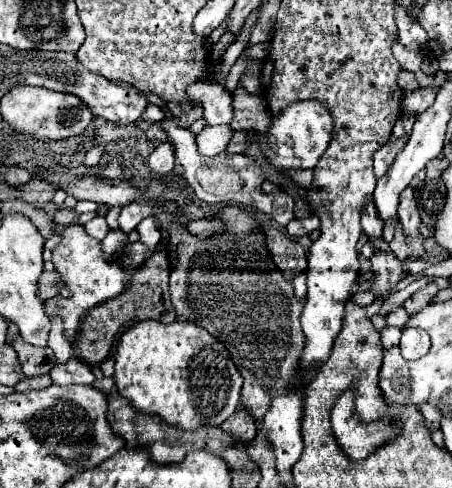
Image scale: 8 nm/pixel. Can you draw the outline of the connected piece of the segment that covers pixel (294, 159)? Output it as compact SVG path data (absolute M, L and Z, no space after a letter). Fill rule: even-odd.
M305 100L297 102L293 106L287 106L283 114L271 120L271 130L267 136L259 134L261 148L265 156L271 160L271 164L277 170L289 170L289 168L313 168L319 158L323 156L325 148L329 146L333 130L333 118L327 112L327 106L321 102Z

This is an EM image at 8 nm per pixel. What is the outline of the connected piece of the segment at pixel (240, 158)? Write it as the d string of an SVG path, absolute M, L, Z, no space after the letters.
M167 118L163 122L165 132L169 134L171 144L175 146L175 156L179 158L179 164L185 170L185 178L189 182L189 186L195 190L197 198L207 202L207 204L229 204L229 202L237 202L237 204L245 204L245 206L253 206L261 212L267 212L273 216L273 220L277 220L281 226L285 226L291 218L294 218L294 201L289 194L285 194L283 190L273 190L269 194L265 194L261 190L261 184L265 182L263 176L263 168L249 156L243 154L217 154L213 158L203 156L197 150L197 142L195 142L195 134L191 134L189 130L183 130L175 124L173 118Z

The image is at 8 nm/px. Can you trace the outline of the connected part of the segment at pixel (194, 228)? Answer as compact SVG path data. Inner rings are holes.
M189 220L187 222L187 226L189 226L189 230L193 232L193 234L197 234L197 236L211 236L213 232L219 232L223 226L221 226L221 222L215 222L215 220Z

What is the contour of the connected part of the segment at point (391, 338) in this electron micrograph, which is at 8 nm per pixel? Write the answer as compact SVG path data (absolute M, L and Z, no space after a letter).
M385 327L380 331L380 340L384 348L389 349L399 344L401 329L397 327Z

